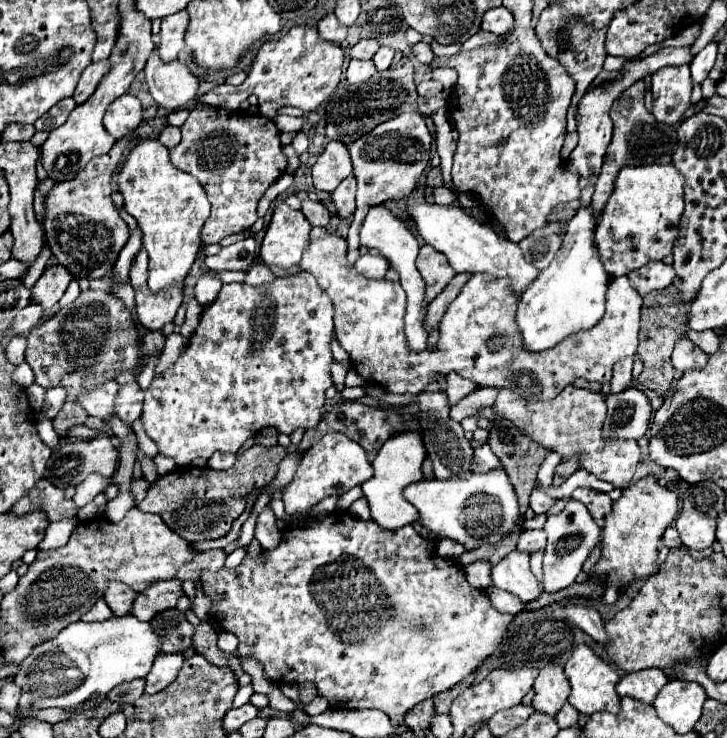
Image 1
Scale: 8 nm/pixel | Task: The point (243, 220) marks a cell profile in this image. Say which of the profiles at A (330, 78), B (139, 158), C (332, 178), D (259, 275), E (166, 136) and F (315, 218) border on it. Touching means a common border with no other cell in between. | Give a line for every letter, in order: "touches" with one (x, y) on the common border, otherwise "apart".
A: touches (220, 108)
B: touches (200, 186)
C: apart
D: apart
E: touches (180, 139)
F: apart

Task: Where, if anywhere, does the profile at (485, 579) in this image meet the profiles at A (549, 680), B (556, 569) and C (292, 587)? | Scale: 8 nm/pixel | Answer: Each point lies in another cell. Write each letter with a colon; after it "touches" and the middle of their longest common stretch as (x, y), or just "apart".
A: apart
B: apart
C: touches (468, 582)

